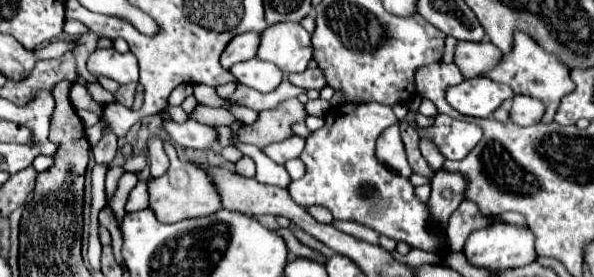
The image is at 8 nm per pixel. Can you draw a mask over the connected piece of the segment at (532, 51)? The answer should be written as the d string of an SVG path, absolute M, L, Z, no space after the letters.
M515 31L513 51L503 55L501 63L493 71L489 71L487 77L509 85L515 91L515 95L529 95L529 97L543 101L545 103L545 114L541 120L543 123L553 121L553 115L557 113L561 99L575 89L573 81L569 79L569 69L563 63L559 63L559 59L555 55L545 53L529 35L525 35L521 31Z

